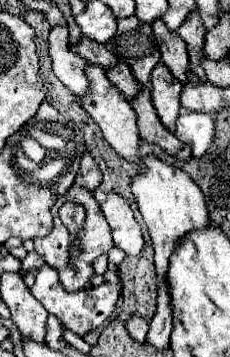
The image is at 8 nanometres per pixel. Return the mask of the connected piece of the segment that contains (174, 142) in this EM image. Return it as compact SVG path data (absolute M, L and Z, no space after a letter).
M139 90L137 96L131 100L131 106L137 114L137 126L139 126L139 134L143 140L159 144L165 152L169 152L171 156L175 156L179 160L191 158L191 148L187 144L179 142L179 138L161 124L159 116L151 104L149 90Z

